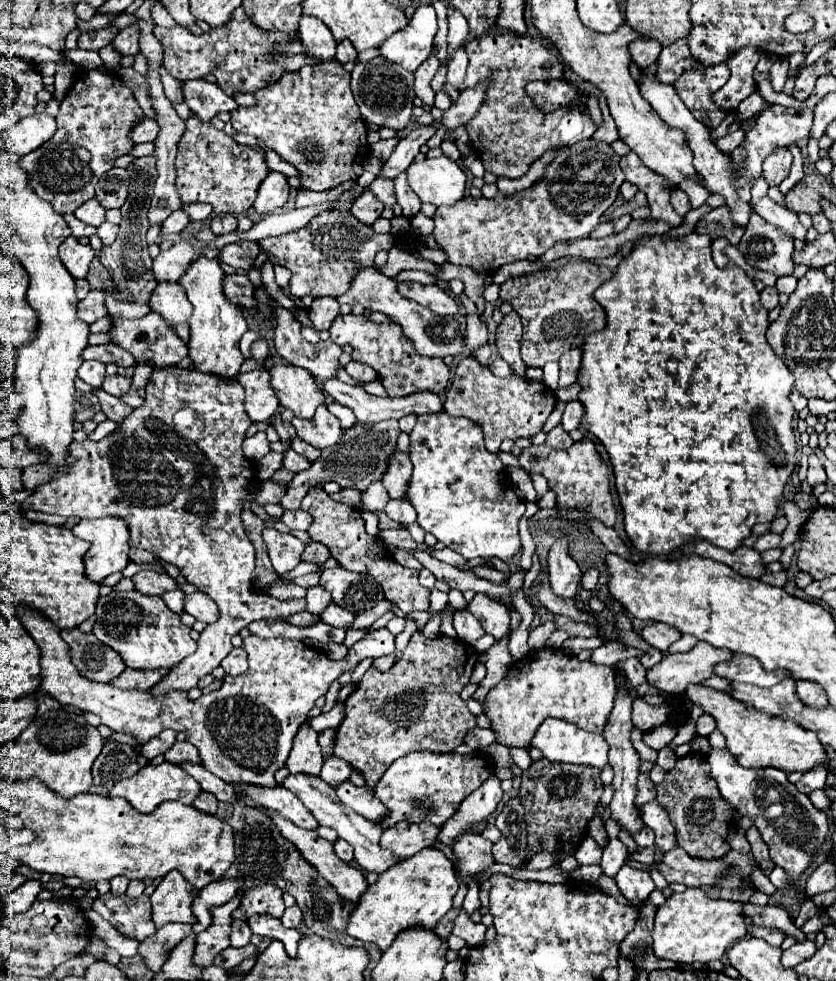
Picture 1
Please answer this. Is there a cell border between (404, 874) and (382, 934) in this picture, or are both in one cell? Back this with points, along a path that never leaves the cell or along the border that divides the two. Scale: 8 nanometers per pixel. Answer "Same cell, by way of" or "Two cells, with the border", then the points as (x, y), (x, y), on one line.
Same cell, by way of (392, 904)

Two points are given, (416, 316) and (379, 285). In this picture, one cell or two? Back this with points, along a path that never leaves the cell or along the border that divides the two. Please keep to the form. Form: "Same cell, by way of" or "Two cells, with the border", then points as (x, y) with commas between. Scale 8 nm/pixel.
Same cell, by way of (392, 308)

